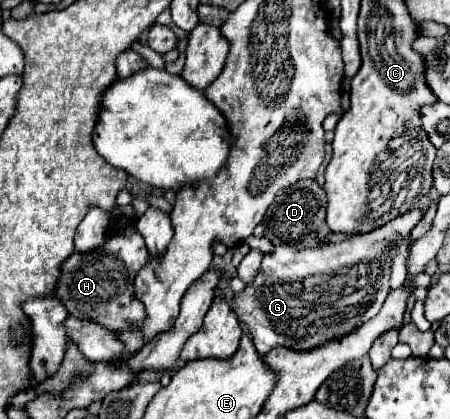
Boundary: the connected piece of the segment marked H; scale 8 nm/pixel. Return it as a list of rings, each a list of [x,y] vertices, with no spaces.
[[[134,227],[126,229],[120,235],[110,235],[100,249],[88,253],[74,251],[62,265],[62,277],[56,295],[66,305],[72,317],[96,321],[110,327],[112,331],[138,327],[146,319],[146,315],[144,305],[140,305],[140,299],[136,299],[134,279],[146,263],[148,251],[144,239]]]

